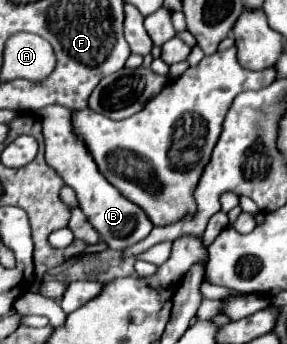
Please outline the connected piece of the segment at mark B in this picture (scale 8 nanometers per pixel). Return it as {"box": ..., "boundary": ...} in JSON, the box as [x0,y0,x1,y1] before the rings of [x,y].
{"box":[37,106,153,250],"boundary":[[[45,106],[37,114],[41,116],[43,124],[45,158],[49,166],[55,168],[55,172],[63,178],[63,182],[75,190],[79,208],[85,212],[85,216],[89,218],[91,226],[99,232],[103,242],[111,250],[125,250],[135,242],[139,242],[141,238],[145,238],[153,228],[151,220],[137,204],[133,204],[121,192],[117,192],[97,170],[83,142],[77,140],[71,132],[71,110],[65,106]]]}

